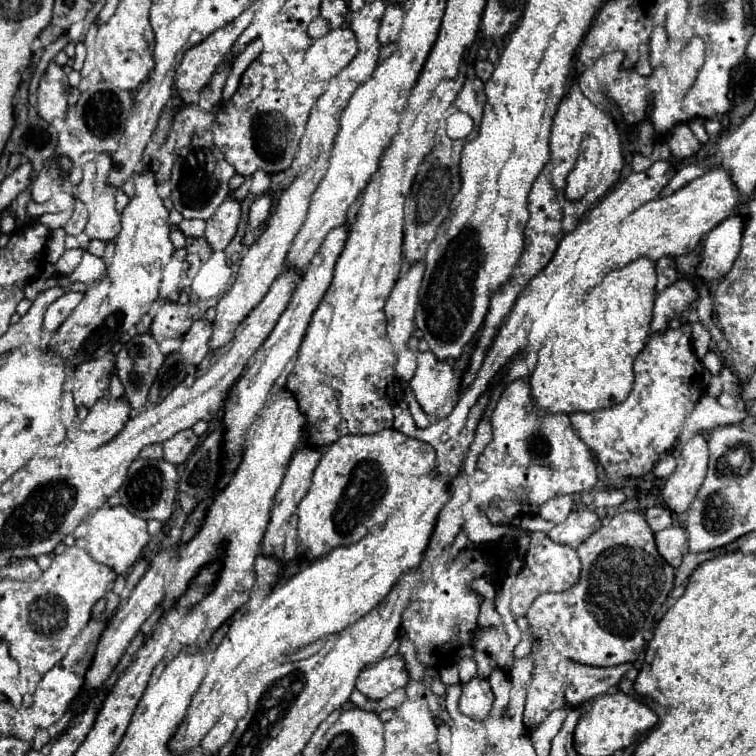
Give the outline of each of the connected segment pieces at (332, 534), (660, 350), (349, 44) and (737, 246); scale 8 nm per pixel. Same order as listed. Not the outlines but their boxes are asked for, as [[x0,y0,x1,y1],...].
[[297,430,435,558],[571,328,699,478],[305,28,357,82],[695,216,741,282]]

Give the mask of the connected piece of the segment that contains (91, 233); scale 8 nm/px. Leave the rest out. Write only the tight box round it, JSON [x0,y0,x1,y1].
[85,186,121,240]

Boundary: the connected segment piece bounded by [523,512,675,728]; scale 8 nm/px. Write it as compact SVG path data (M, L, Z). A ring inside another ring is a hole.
M619 512L607 524L601 524L579 548L581 578L573 588L565 592L545 592L535 598L526 618L531 632L535 634L533 660L535 672L527 690L527 704L523 712L523 722L527 728L539 726L553 710L565 706L563 698L563 678L559 672L561 662L573 660L589 666L617 666L623 662L635 662L645 648L643 632L653 626L655 618L655 596L659 606L667 600L669 590L675 582L675 568L665 562L657 552L653 532L645 522L643 512Z

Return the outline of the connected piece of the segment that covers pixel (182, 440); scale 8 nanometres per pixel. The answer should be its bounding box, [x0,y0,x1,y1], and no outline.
[163,430,199,466]

